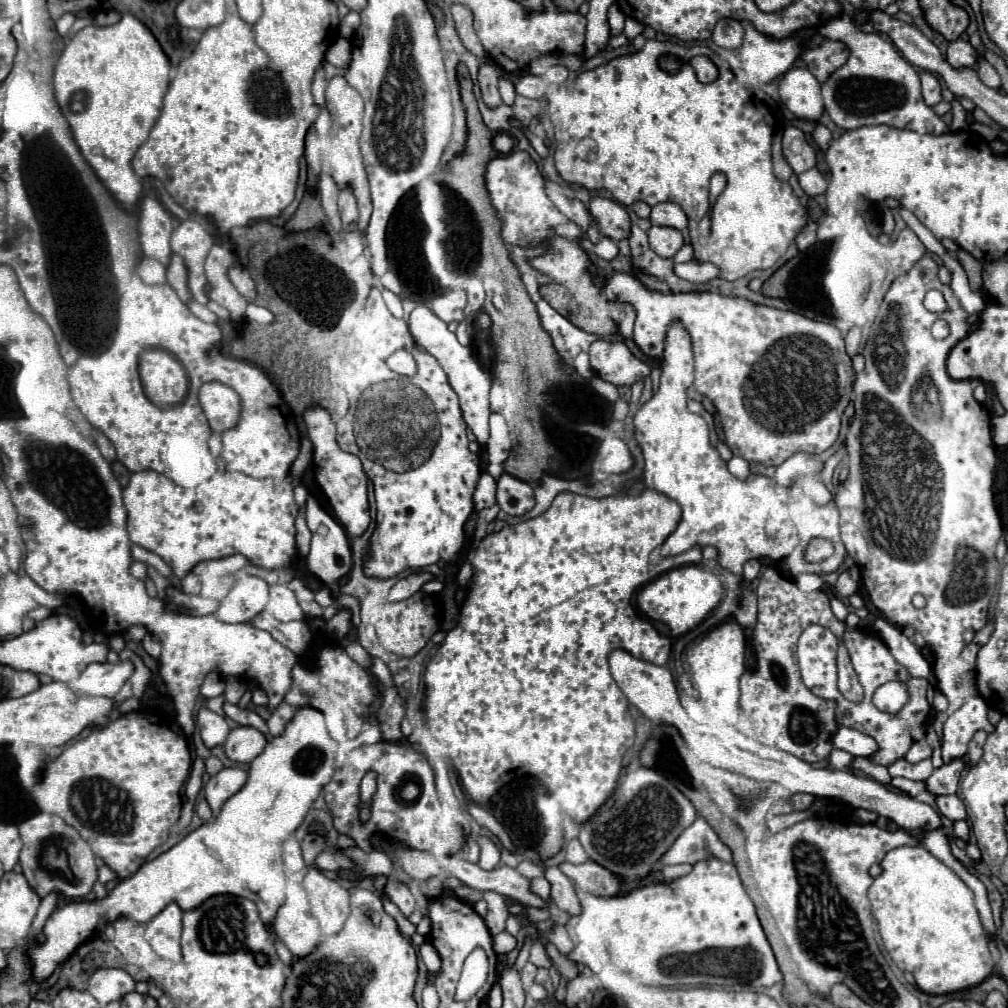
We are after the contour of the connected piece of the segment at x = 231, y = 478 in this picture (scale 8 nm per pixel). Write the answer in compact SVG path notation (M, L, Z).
M224 462L218 464L218 472L208 480L204 482L202 486L198 488L182 488L178 484L174 484L170 478L166 478L164 474L160 472L154 472L154 470L142 470L142 472L136 472L132 474L130 482L128 482L128 488L124 488L124 504L126 504L126 510L130 514L130 540L154 554L158 554L170 568L172 568L172 574L182 580L188 572L192 572L192 568L204 560L220 560L220 558L226 558L226 556L232 556L232 554L242 554L246 556L246 560L254 566L260 566L260 568L266 568L266 570L274 570L274 568L280 568L280 566L288 566L292 560L294 560L294 554L296 554L296 544L294 544L294 520L296 520L296 514L298 514L298 506L294 502L294 488L292 488L292 476L288 474L286 478L282 480L256 480L256 478L250 478L242 472L230 472L224 468Z

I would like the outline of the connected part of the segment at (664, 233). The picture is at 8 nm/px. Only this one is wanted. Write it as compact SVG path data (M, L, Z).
M652 226L648 232L648 240L650 248L662 258L672 258L684 246L682 232L668 226Z

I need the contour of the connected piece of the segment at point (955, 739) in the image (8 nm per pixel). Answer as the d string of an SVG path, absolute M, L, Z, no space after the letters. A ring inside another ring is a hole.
M972 696L960 710L950 714L950 718L944 724L942 740L942 758L946 764L966 756L966 748L974 732L978 730L992 732L994 726L988 722L986 712L988 712L986 702L980 696Z

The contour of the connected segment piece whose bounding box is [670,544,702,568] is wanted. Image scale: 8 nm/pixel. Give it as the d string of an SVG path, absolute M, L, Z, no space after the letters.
M696 544L692 546L688 552L682 552L678 556L672 556L670 558L670 568L676 568L676 566L684 566L684 564L698 564L702 560L702 548Z

